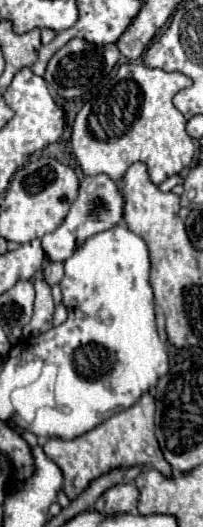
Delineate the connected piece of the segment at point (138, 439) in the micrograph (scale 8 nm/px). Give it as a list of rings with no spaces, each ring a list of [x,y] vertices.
[[[144,394],[140,402],[132,408],[108,418],[94,430],[74,440],[50,438],[44,444],[44,454],[60,466],[64,474],[64,494],[70,500],[82,494],[82,490],[86,490],[88,484],[98,476],[122,466],[150,466],[160,474],[166,474],[166,478],[172,478],[172,468],[164,460],[158,440],[154,436],[154,398],[150,394]]]

